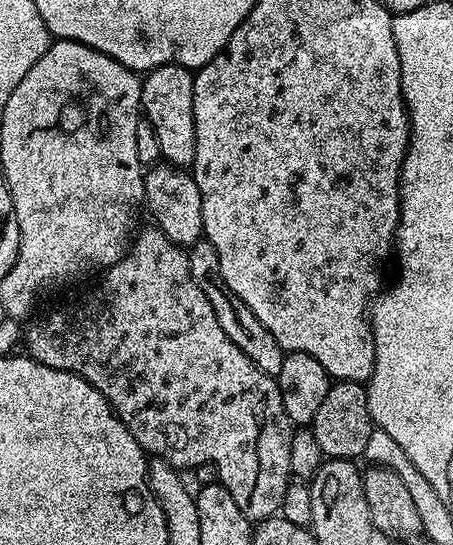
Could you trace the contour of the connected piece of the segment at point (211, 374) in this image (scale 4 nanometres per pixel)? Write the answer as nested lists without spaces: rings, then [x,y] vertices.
[[[156,226],[142,227],[136,233],[131,247],[125,257],[113,264],[104,273],[105,281],[101,284],[101,296],[89,296],[74,312],[53,312],[42,320],[37,320],[29,329],[23,332],[24,351],[33,360],[38,360],[43,366],[51,366],[55,370],[63,370],[91,382],[103,398],[111,405],[117,417],[131,430],[131,434],[143,451],[150,457],[158,460],[166,460],[171,467],[178,470],[192,470],[203,462],[215,462],[219,469],[218,481],[224,488],[231,490],[231,498],[239,505],[239,510],[250,522],[260,522],[276,516],[281,511],[283,494],[291,483],[291,438],[294,429],[283,410],[283,398],[279,394],[279,386],[274,377],[268,376],[227,334],[223,334],[223,326],[219,326],[219,318],[215,318],[215,310],[211,310],[211,302],[207,302],[207,294],[199,290],[195,278],[191,278],[191,266],[189,265],[188,251],[182,245],[171,242],[167,234]]]

